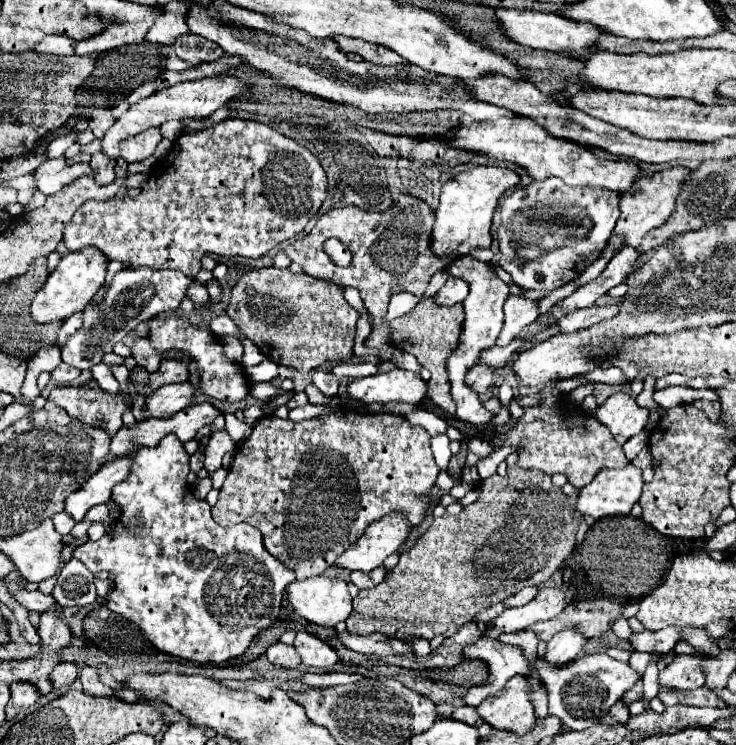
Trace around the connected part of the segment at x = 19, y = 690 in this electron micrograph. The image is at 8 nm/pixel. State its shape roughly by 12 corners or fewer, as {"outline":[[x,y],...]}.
{"outline":[[30,681],[12,683],[12,699],[6,707],[8,719],[20,709],[34,705],[40,697]]}

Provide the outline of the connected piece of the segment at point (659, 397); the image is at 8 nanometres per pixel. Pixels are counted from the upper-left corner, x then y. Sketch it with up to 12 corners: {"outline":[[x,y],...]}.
{"outline":[[671,386],[654,401],[665,409],[697,399],[719,401],[713,390]]}

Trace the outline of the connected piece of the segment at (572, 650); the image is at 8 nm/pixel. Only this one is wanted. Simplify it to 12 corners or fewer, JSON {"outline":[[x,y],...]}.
{"outline":[[566,627],[548,641],[554,665],[576,659],[588,637]]}

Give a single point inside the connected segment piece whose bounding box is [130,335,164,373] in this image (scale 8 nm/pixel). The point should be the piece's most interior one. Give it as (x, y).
(142, 350)

